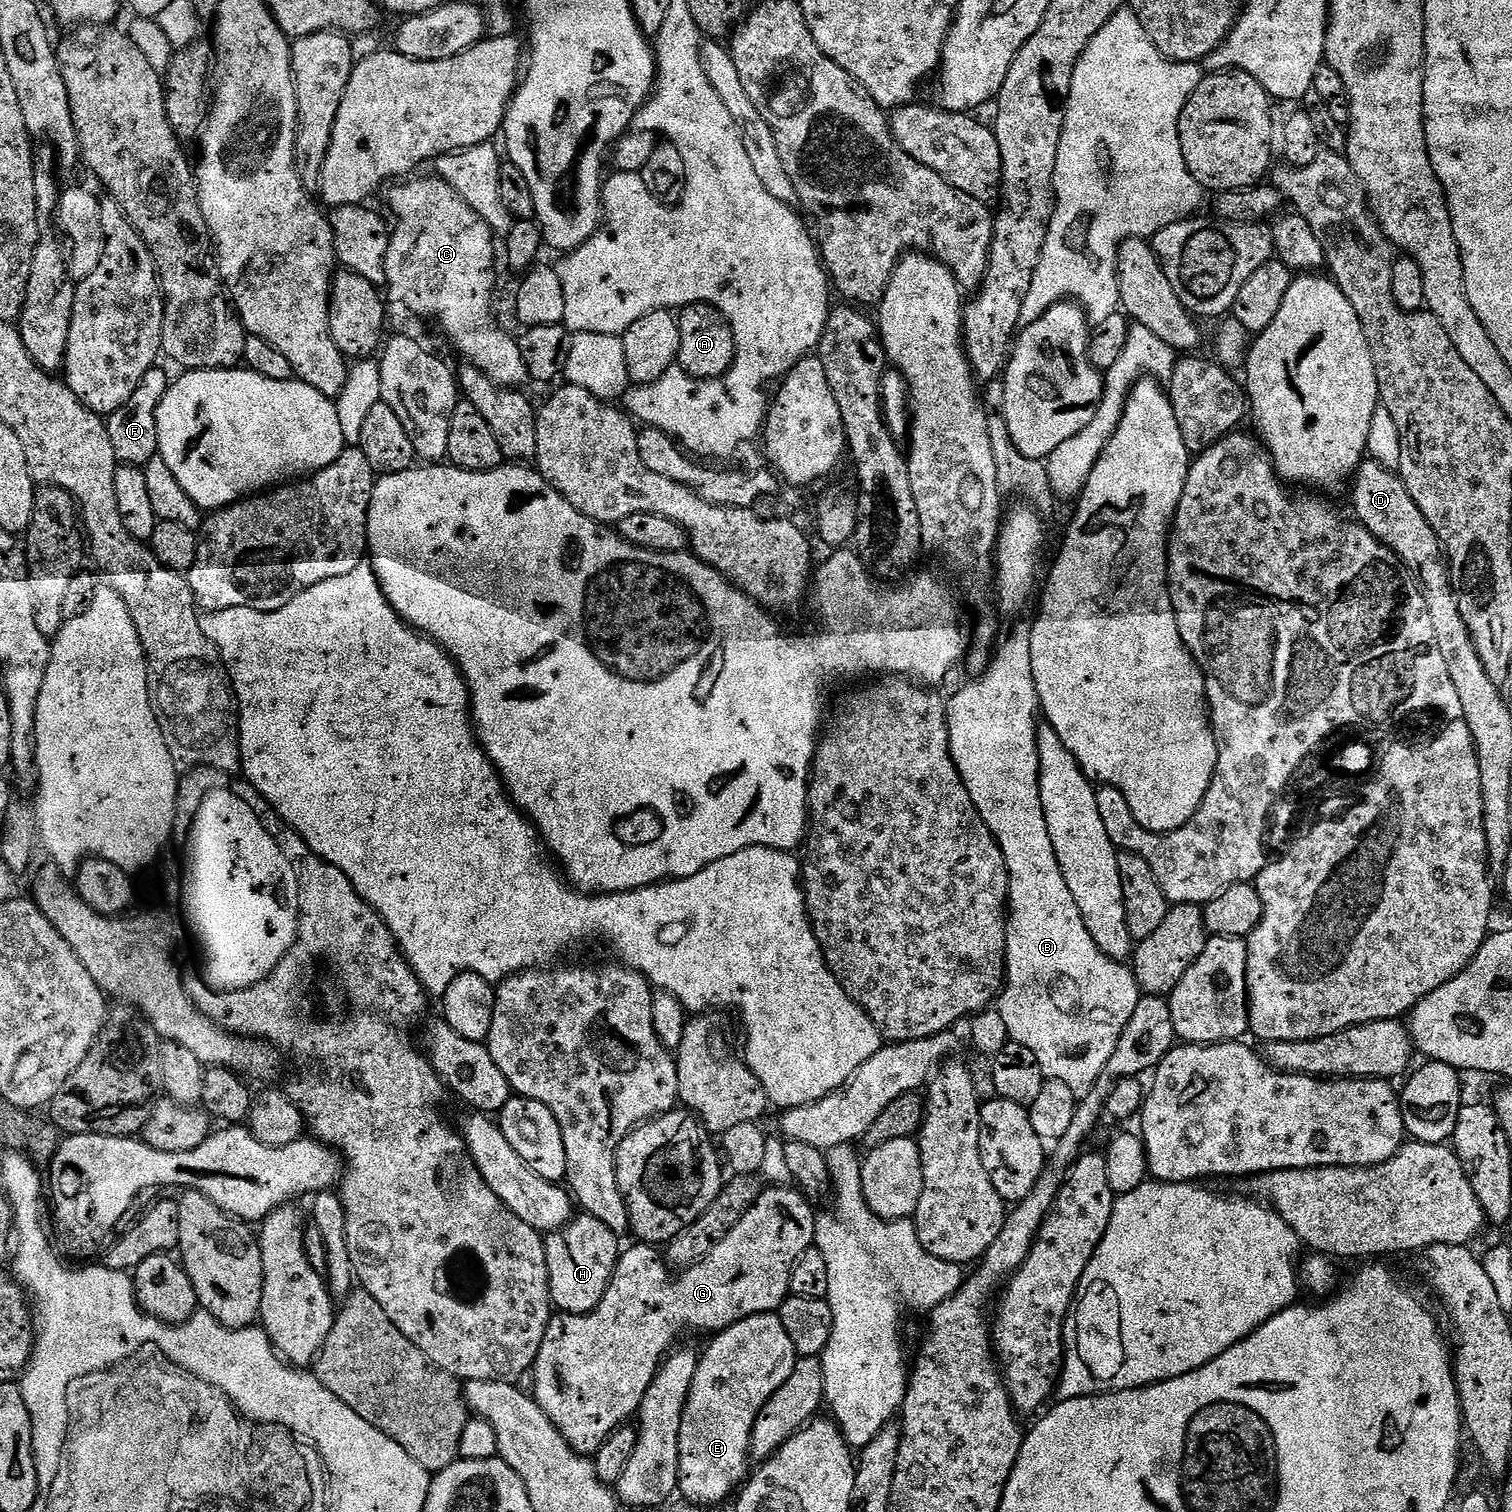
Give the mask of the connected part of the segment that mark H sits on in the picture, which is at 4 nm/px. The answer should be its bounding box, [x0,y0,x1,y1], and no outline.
[544,1214,621,1316]

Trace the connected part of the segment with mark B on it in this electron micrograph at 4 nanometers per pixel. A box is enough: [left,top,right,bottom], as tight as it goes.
[946,624,1142,1097]

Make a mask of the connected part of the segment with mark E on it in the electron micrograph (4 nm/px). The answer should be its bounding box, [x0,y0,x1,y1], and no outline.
[678,1312,798,1504]

